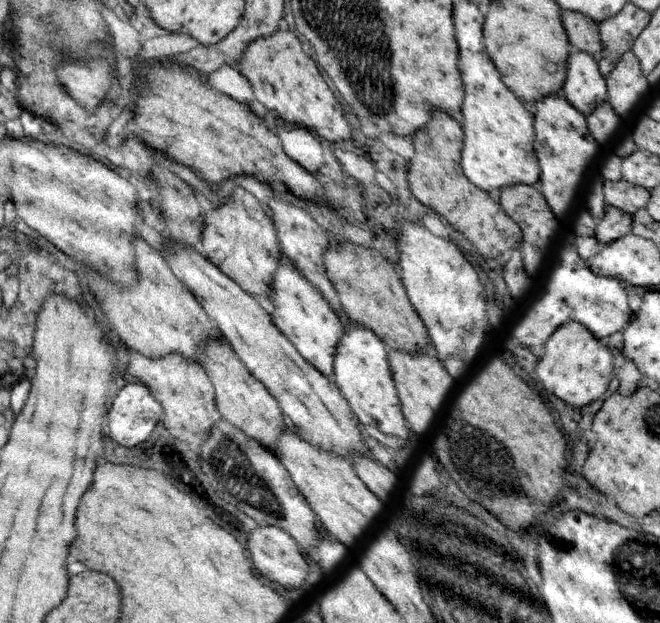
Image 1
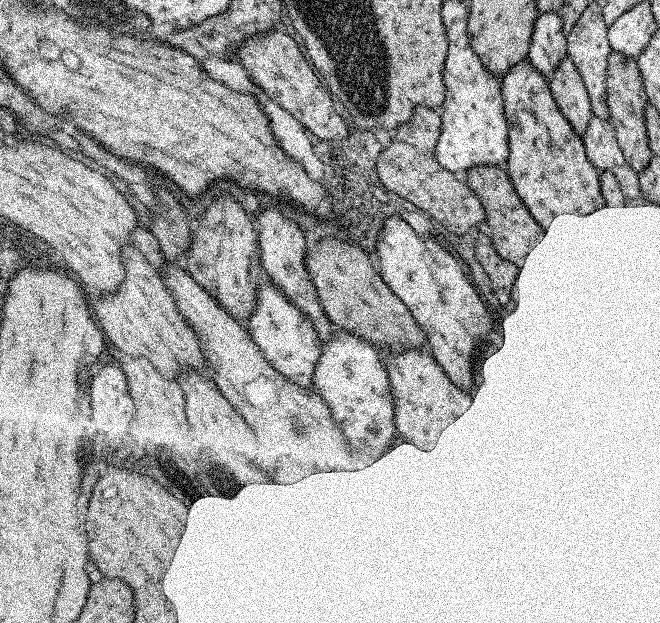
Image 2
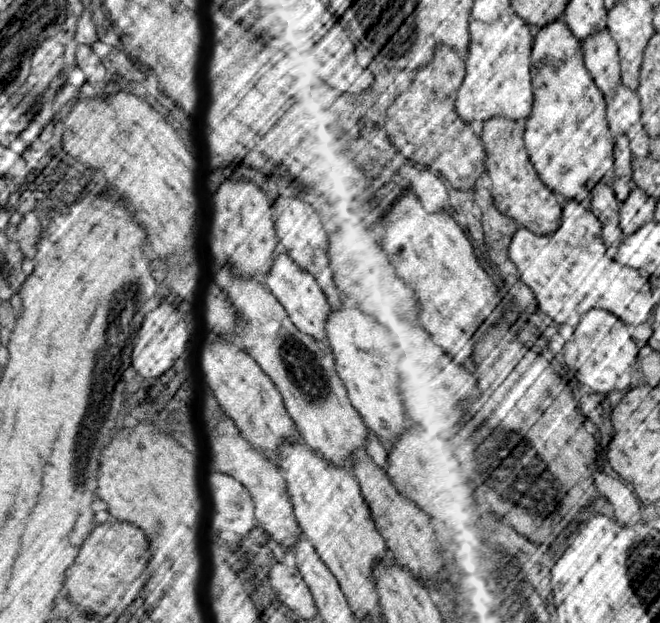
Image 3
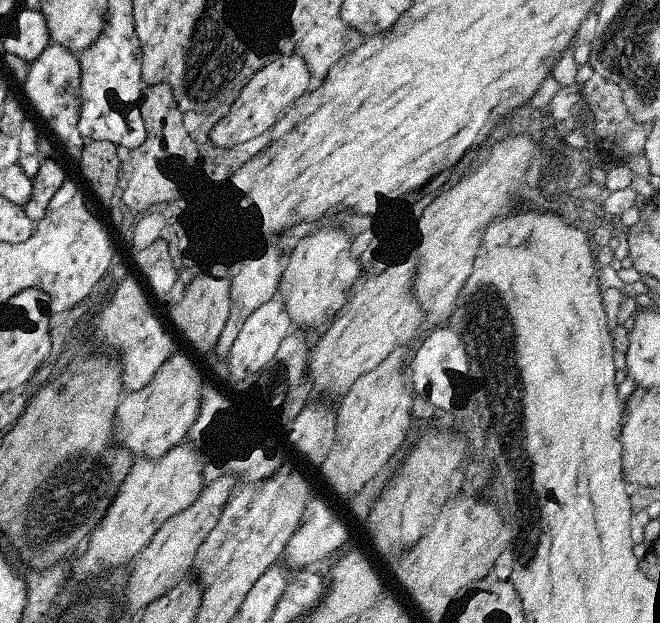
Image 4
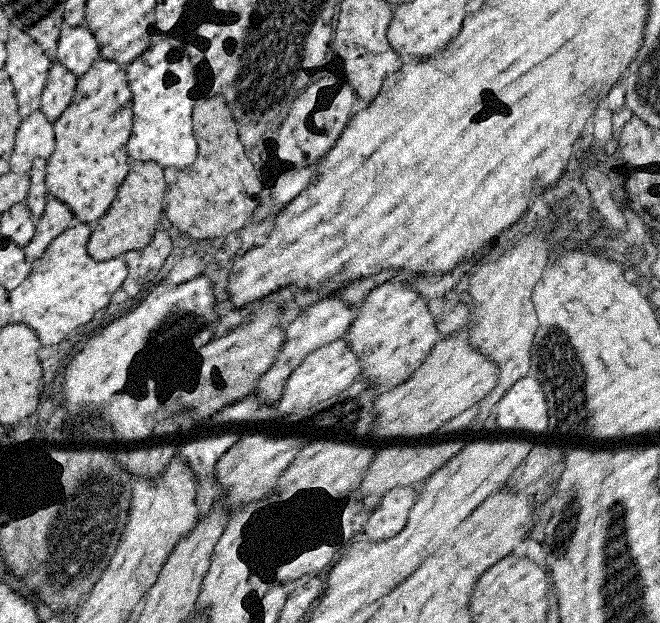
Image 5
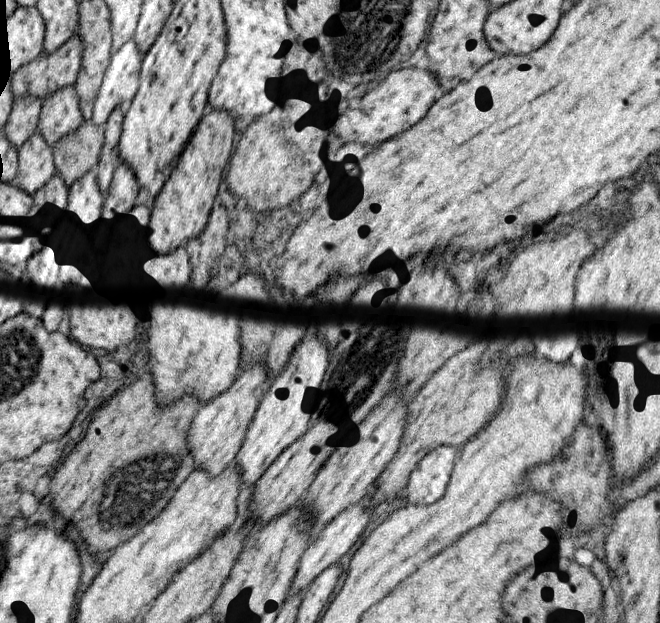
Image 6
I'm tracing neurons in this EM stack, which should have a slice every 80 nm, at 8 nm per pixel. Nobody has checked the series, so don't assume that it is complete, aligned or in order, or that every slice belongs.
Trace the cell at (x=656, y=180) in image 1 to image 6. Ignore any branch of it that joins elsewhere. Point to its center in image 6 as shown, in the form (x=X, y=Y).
(x=60, y=113)

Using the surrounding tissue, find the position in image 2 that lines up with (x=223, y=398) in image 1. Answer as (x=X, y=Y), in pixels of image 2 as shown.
(x=187, y=407)

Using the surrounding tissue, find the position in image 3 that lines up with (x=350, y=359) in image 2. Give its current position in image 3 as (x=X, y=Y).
(x=346, y=315)

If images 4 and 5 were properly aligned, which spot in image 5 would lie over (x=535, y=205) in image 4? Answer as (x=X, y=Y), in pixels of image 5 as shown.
(x=584, y=262)

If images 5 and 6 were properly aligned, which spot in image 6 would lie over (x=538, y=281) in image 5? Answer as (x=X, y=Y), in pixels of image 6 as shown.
(x=589, y=267)

